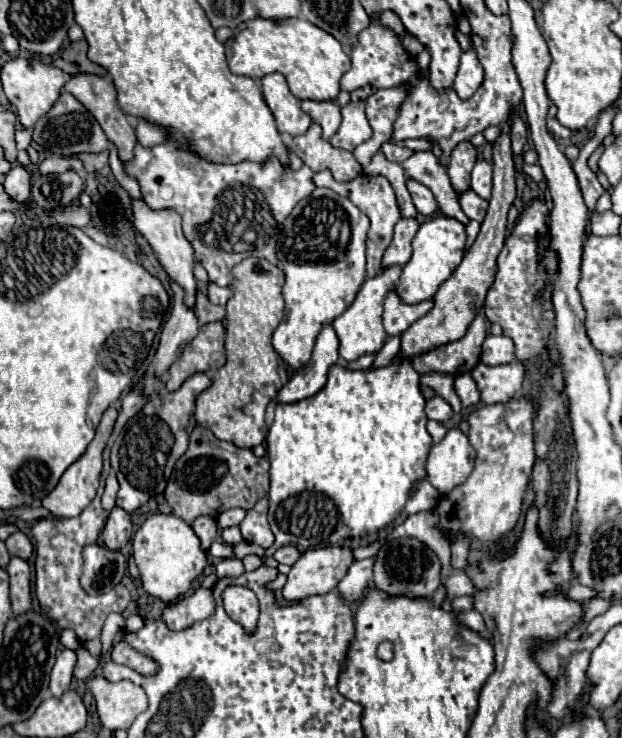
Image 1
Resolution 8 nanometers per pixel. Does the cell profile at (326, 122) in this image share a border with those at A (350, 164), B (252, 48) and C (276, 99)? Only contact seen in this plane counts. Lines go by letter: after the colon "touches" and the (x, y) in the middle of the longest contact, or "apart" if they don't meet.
A: touches (321, 131)
B: touches (318, 100)
C: touches (304, 112)

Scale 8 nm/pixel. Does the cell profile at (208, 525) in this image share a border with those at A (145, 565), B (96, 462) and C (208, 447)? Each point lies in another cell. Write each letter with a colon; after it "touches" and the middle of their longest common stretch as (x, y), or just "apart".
A: touches (198, 538)
B: apart
C: touches (204, 515)

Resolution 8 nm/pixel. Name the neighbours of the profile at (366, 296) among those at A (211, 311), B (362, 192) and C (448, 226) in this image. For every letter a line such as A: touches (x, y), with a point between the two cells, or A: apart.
A: apart
B: touches (374, 276)
C: touches (399, 278)

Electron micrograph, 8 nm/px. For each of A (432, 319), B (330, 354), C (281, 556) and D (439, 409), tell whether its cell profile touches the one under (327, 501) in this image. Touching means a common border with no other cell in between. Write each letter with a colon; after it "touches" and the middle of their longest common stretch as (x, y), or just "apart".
A: touches (404, 358)
B: touches (316, 392)
C: touches (291, 544)
D: touches (425, 411)

